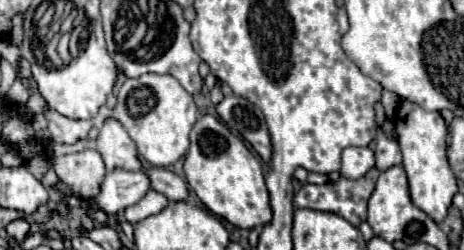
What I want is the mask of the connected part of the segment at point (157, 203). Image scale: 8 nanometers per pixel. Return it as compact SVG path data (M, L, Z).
M150 190L140 202L136 202L134 206L128 206L128 208L124 210L124 216L126 216L126 220L128 220L130 224L136 224L136 222L140 222L140 220L144 220L144 218L148 218L148 216L158 214L158 212L164 210L166 206L168 206L168 200L166 200L162 194Z

